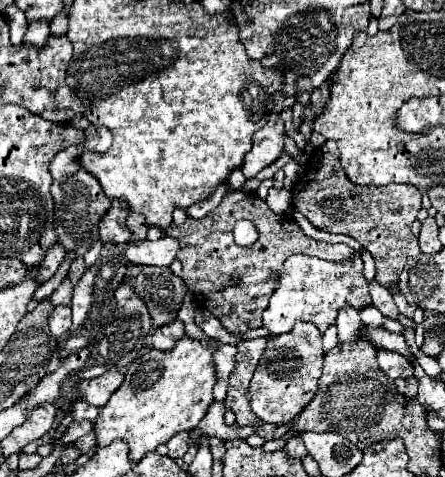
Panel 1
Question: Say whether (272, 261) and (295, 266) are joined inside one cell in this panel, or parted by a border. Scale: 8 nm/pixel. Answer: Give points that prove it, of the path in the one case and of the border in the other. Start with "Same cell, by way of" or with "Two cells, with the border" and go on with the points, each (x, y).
Two cells, with the border (269, 301), (272, 293), (274, 293), (278, 286), (278, 279), (282, 272), (283, 264), (291, 256), (313, 256), (313, 258), (335, 262)

